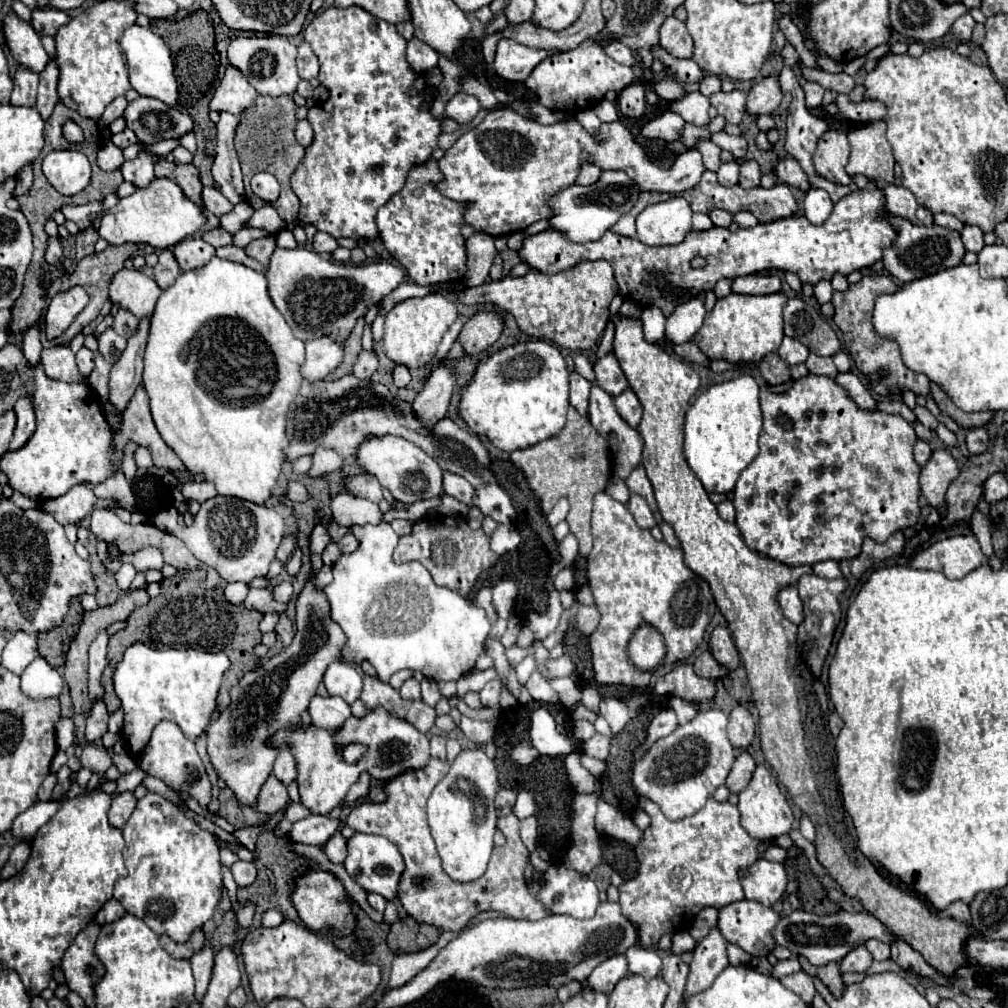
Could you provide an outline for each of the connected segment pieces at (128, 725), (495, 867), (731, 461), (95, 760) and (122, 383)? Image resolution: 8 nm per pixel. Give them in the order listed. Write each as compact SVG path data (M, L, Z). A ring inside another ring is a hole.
M144 643L130 645L112 677L114 691L124 709L122 737L130 747L130 755L138 761L152 729L166 719L176 723L192 741L202 735L210 723L210 713L216 709L216 697L228 667L230 661L224 653L202 653L196 649L160 651Z
M432 759L426 765L426 769L404 773L402 777L396 777L394 781L390 781L390 785L384 785L384 791L388 793L386 803L374 805L366 801L354 807L346 821L354 831L384 835L400 849L406 863L406 869L400 877L400 889L398 889L398 899L402 907L418 923L428 923L442 931L454 931L454 933L462 931L482 911L498 911L498 913L504 913L506 917L528 919L528 921L544 919L552 915L542 905L542 901L536 899L526 889L522 873L524 873L524 867L528 865L528 849L520 841L520 835L518 835L520 821L516 815L498 817L498 827L506 827L504 829L506 845L494 847L486 875L482 875L478 881L472 881L470 887L468 883L454 883L450 881L450 877L446 877L444 869L440 867L440 857L436 853L430 827L426 821L426 801L432 789L446 777L448 771L450 771L448 761Z
M750 375L706 389L686 413L684 457L702 481L708 493L728 493L734 489L740 473L758 455L758 437L762 431L762 409L758 383Z
M95 744L84 745L82 752L82 765L92 769L94 773L98 775L104 775L106 769L112 765L108 753L103 746L97 746Z
M140 319L138 331L128 339L128 347L122 353L122 357L112 365L110 371L110 395L108 403L116 407L116 411L124 411L126 403L130 401L134 389L142 381L142 355L146 347L146 337L148 337L148 319Z

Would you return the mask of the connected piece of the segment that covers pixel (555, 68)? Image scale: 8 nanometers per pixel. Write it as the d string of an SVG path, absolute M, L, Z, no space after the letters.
M584 41L572 51L558 53L554 57L548 57L542 61L534 73L524 81L528 89L532 89L538 95L538 103L554 109L554 111L564 111L564 113L580 113L584 109L596 107L600 99L608 91L620 93L624 87L632 85L636 81L636 75L632 67L620 65L614 59L610 59L600 45L594 45L594 41Z

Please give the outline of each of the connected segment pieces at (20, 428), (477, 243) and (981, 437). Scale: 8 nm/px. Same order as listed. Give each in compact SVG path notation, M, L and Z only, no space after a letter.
M30 395L20 397L14 405L14 411L16 411L16 417L18 417L18 425L16 425L12 443L10 443L10 451L22 449L36 429L36 413L34 413L34 405L32 405Z
M478 233L468 237L468 271L466 271L466 287L478 287L488 279L488 271L492 265L492 259L496 257L494 237L486 233Z
M984 427L982 429L968 429L966 445L968 445L970 455L984 453L988 449L988 433L986 433L986 429Z

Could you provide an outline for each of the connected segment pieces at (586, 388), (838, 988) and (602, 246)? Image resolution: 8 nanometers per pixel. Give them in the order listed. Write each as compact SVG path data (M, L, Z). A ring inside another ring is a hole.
M576 371L570 373L570 405L578 409L578 413L586 415L586 405L588 405L588 395L590 395L590 381L586 381L582 375Z
M798 957L800 959L800 965L802 969L814 977L814 979L820 979L828 989L830 993L838 999L842 997L842 991L844 991L844 981L842 981L842 973L840 973L840 967L836 963L830 963L830 965L824 965L824 967L814 967L810 965L804 957Z
M870 181L866 189L858 189L838 201L832 215L822 225L812 225L806 217L794 215L738 229L736 233L722 227L690 231L686 241L670 247L648 247L634 237L624 237L614 231L606 231L602 239L592 243L574 243L564 233L548 229L528 237L520 249L520 257L542 273L560 273L580 261L604 259L612 265L624 299L636 301L642 307L658 307L666 317L670 317L680 303L712 291L722 277L736 279L740 275L780 269L798 275L802 283L816 285L824 279L830 281L836 271L850 275L852 271L870 267L882 257L882 249L896 237L894 229L884 219L878 219L878 213L882 211L884 195ZM696 255L702 255L708 261L704 269L692 269L690 261Z

